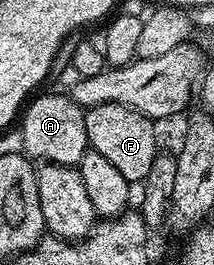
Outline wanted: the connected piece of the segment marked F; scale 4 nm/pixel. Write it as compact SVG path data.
M104 104L88 109L85 114L89 147L94 152L103 154L123 178L131 182L143 182L151 174L151 166L159 155L157 132L154 121L134 108L122 104Z

